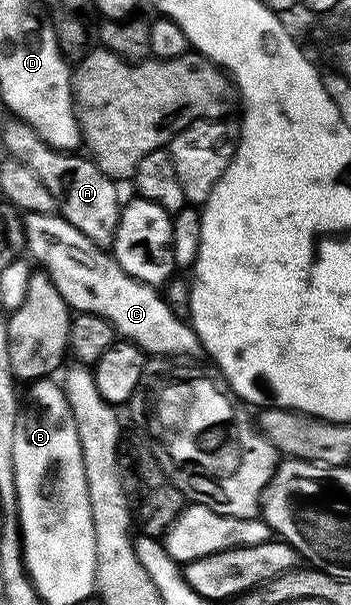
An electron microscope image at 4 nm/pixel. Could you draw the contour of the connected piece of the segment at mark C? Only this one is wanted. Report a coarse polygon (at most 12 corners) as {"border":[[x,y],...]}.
{"border":[[58,213],[22,216],[26,254],[72,312],[147,357],[200,354],[156,288]]}

